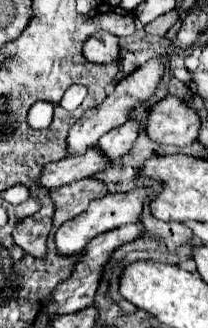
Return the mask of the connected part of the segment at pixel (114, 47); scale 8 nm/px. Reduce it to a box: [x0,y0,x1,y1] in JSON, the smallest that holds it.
[84,33,120,63]

